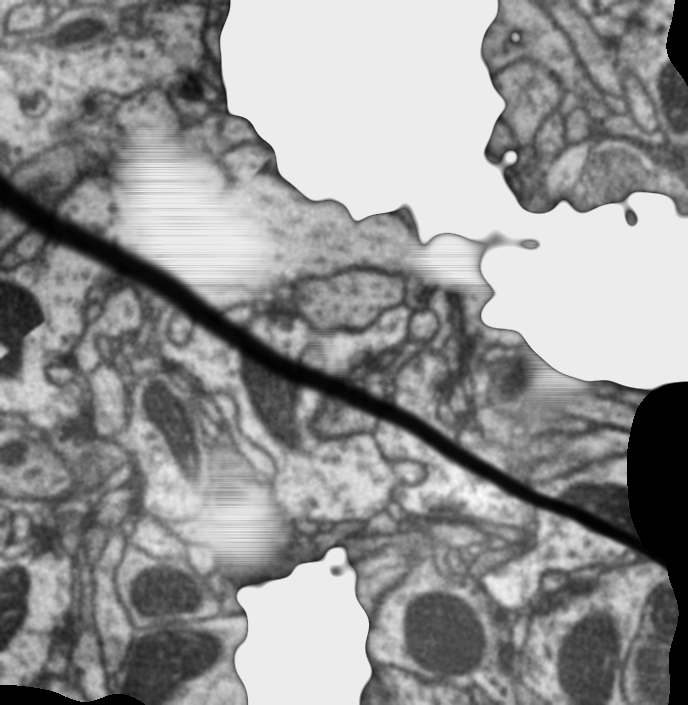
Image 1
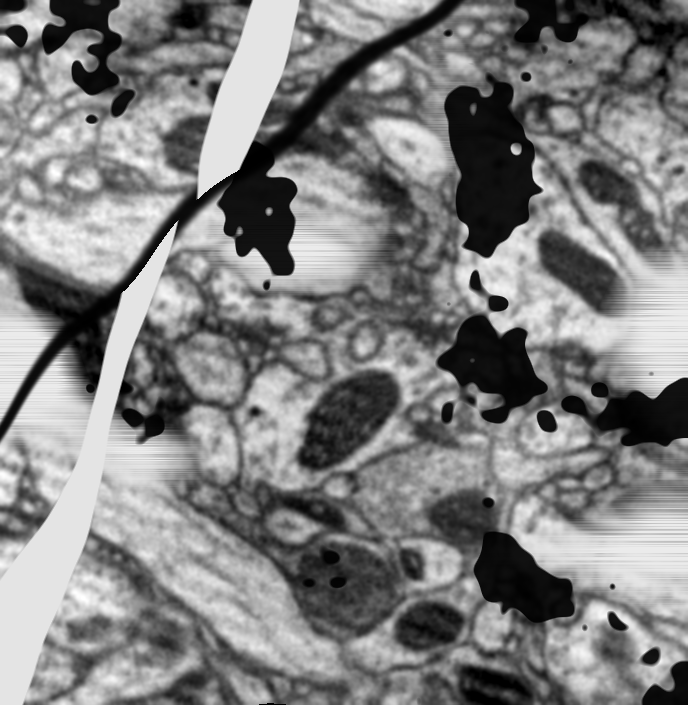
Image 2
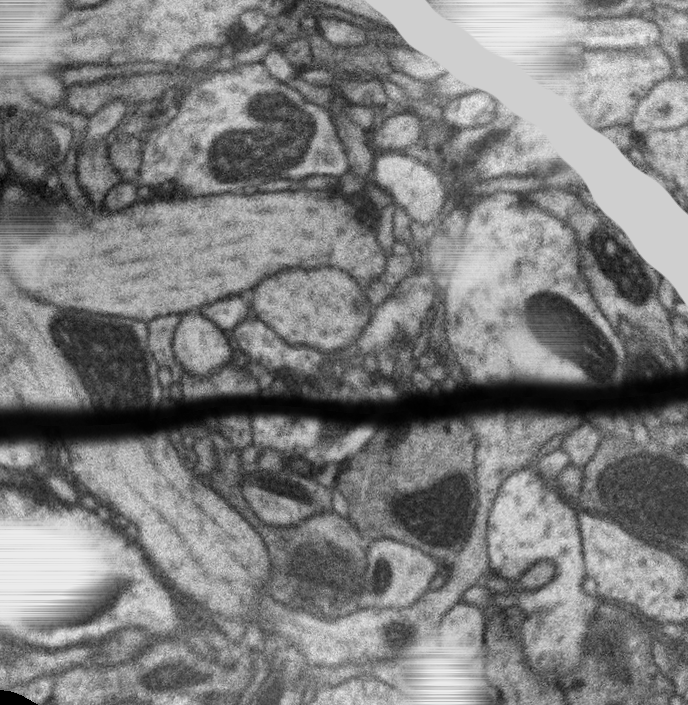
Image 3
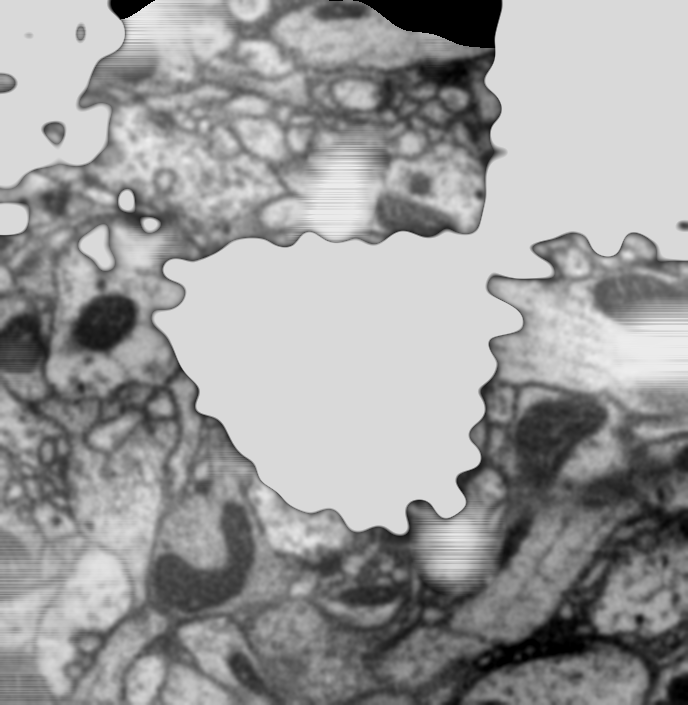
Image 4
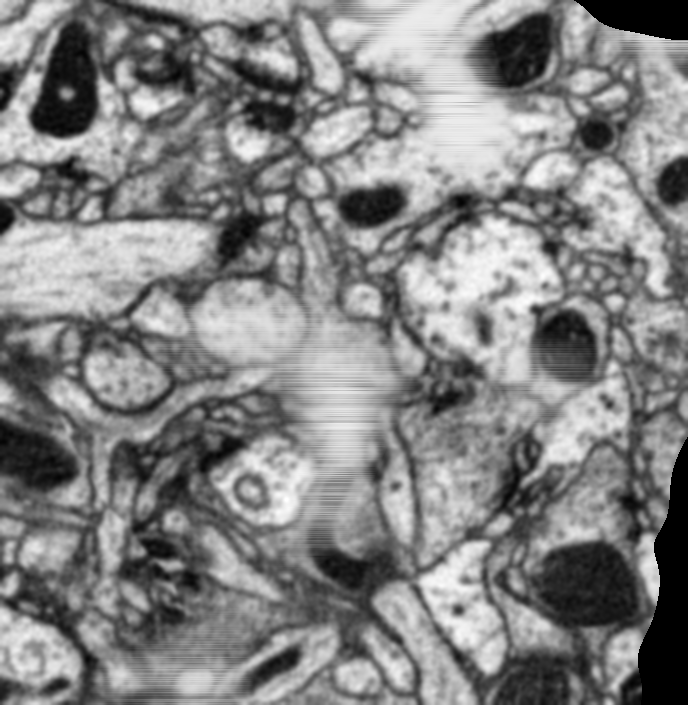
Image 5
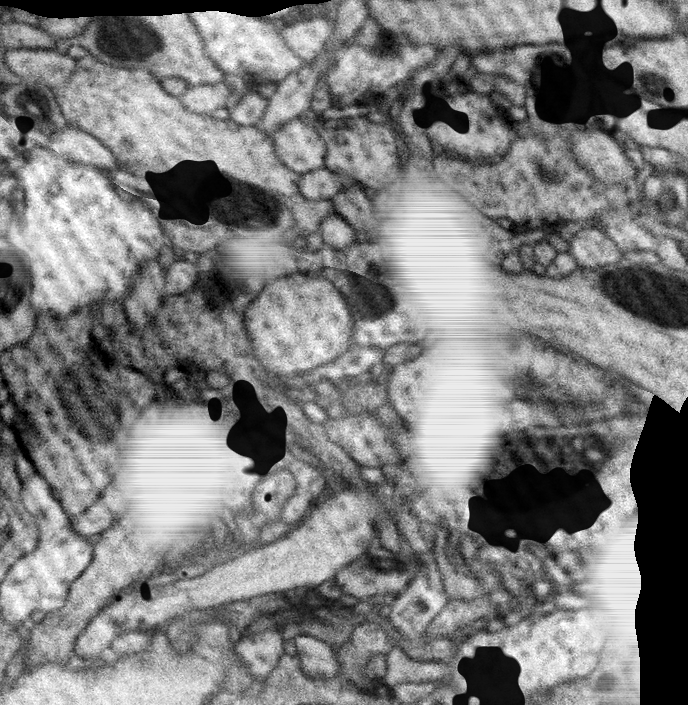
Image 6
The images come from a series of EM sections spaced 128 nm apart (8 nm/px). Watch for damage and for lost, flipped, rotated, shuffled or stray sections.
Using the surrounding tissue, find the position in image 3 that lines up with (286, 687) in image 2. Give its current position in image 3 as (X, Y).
(258, 666)

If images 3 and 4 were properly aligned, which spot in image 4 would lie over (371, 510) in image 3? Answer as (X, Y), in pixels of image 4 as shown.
(247, 595)

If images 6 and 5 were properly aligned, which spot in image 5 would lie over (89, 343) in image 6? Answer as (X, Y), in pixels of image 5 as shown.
(459, 379)

